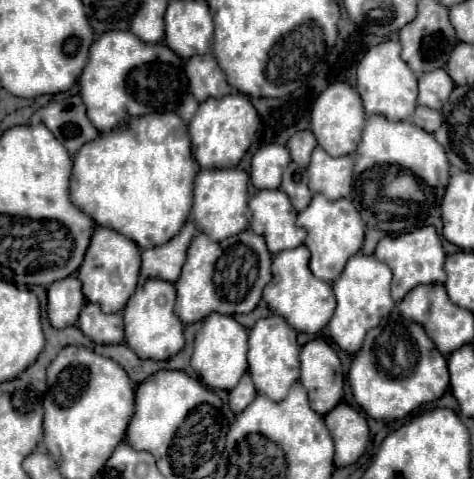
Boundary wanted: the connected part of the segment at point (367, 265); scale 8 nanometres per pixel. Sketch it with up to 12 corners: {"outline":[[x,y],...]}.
{"outline":[[356,253],[332,283],[328,323],[342,351],[358,353],[366,331],[390,315],[392,271]]}

